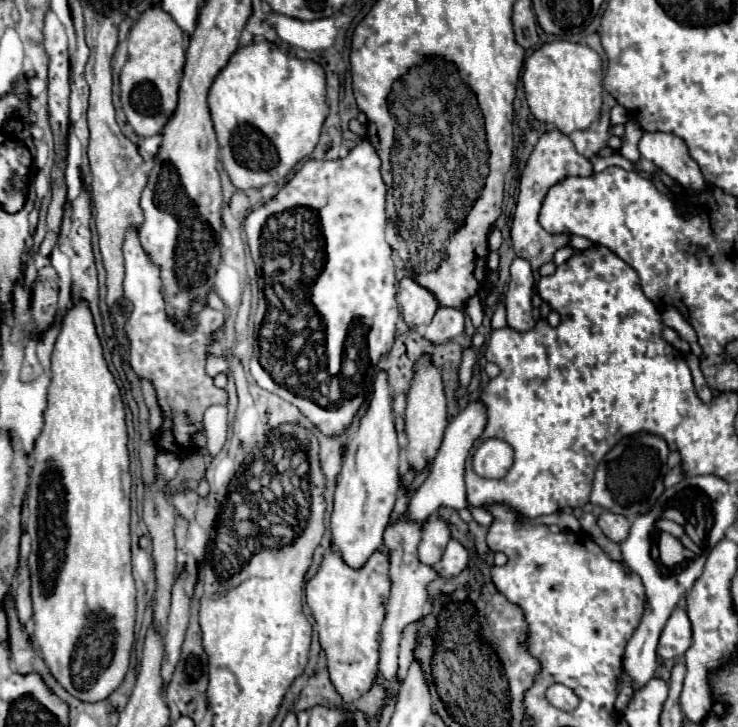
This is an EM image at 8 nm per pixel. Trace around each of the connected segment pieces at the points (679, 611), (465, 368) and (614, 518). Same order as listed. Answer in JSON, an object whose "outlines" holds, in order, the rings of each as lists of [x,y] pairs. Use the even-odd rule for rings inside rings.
{"outlines":[[[[675,608],[663,626],[657,654],[661,658],[681,658],[691,646],[691,620],[683,608]]],[[[465,348],[463,350],[463,362],[461,362],[461,370],[459,370],[459,382],[461,382],[461,390],[469,384],[471,372],[473,372],[473,364],[475,364],[475,352],[473,348]]],[[[603,510],[597,518],[597,526],[603,530],[603,534],[607,538],[611,538],[613,542],[623,542],[629,534],[629,520],[623,518],[621,514],[611,514],[609,510]]]]}

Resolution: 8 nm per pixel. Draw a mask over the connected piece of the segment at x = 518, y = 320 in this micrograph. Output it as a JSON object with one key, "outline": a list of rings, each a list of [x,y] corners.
{"outline":[[[515,258],[511,264],[511,282],[505,294],[507,308],[507,324],[513,330],[529,332],[535,328],[535,320],[531,316],[531,296],[533,296],[533,272],[525,258]]]}

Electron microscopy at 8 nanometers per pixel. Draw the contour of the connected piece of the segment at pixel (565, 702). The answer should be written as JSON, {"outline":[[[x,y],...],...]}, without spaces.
{"outline":[[[563,684],[549,686],[547,700],[559,710],[575,710],[575,706],[579,704],[579,696],[569,686],[563,686]]]}

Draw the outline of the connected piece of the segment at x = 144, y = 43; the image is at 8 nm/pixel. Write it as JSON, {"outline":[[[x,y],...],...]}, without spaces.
{"outline":[[[149,8],[141,14],[129,34],[129,60],[125,62],[121,84],[121,106],[127,122],[139,136],[153,136],[163,130],[177,106],[179,80],[183,74],[187,38],[175,20],[161,8]]]}

